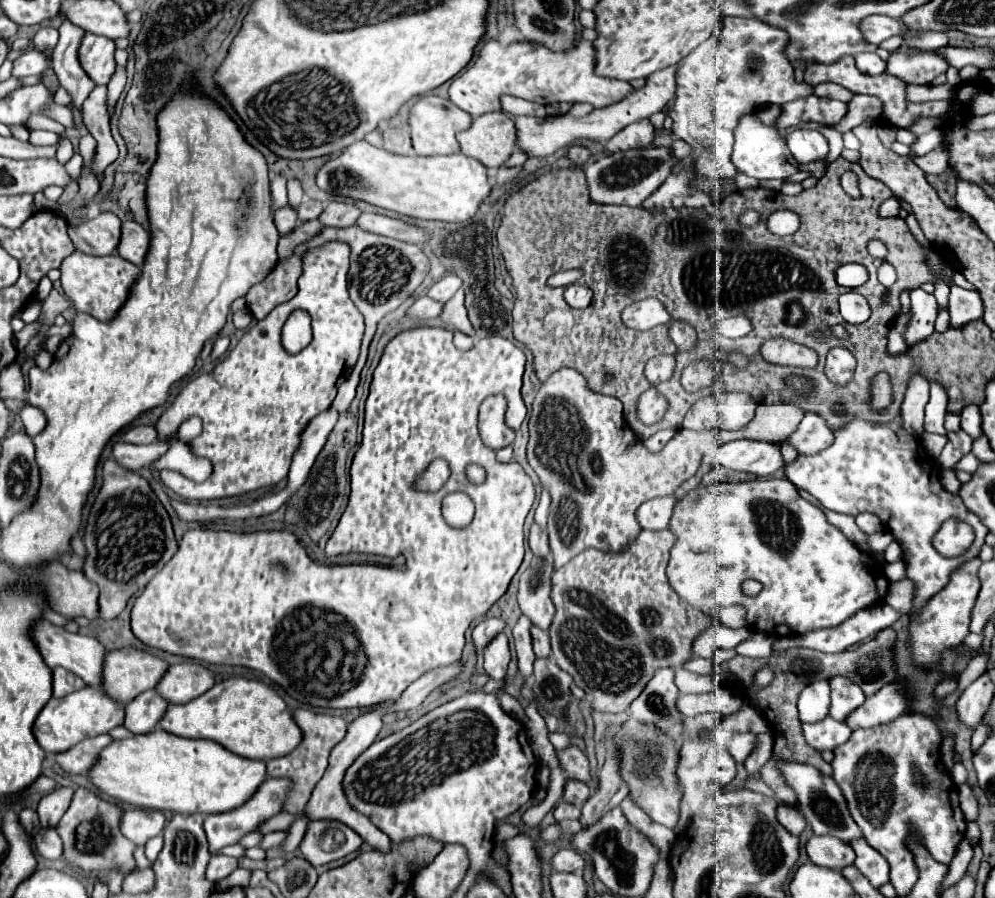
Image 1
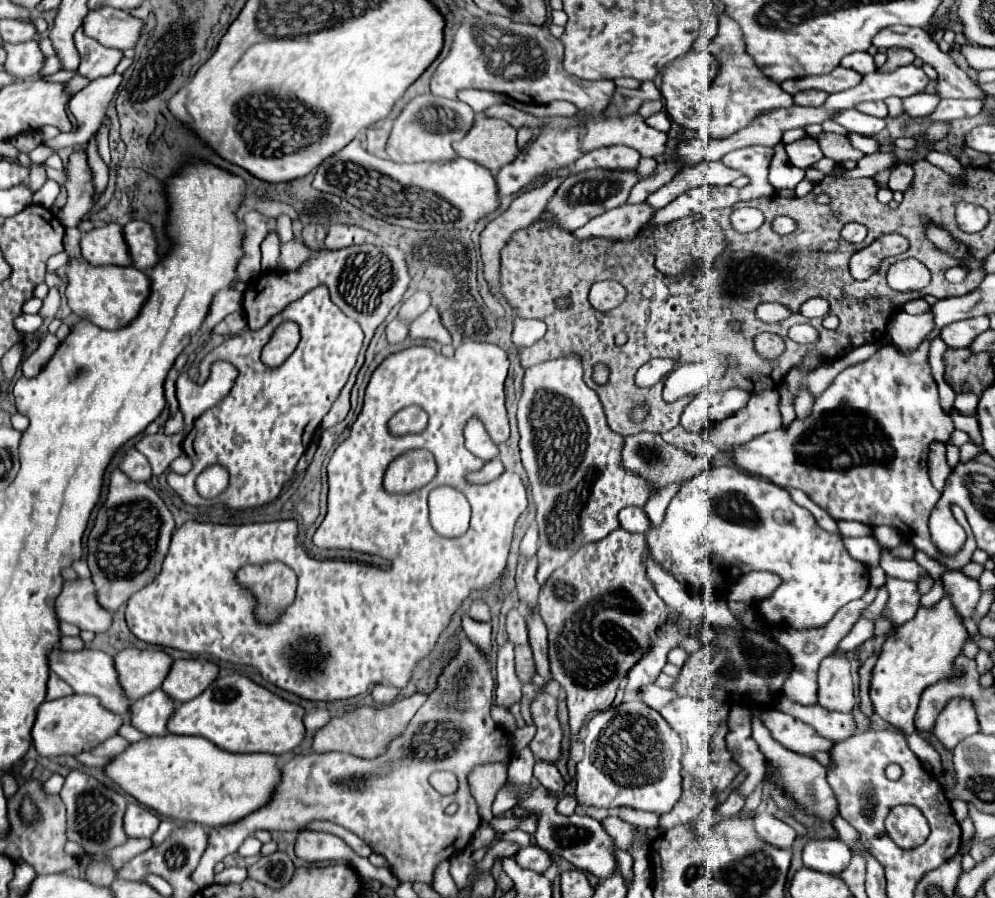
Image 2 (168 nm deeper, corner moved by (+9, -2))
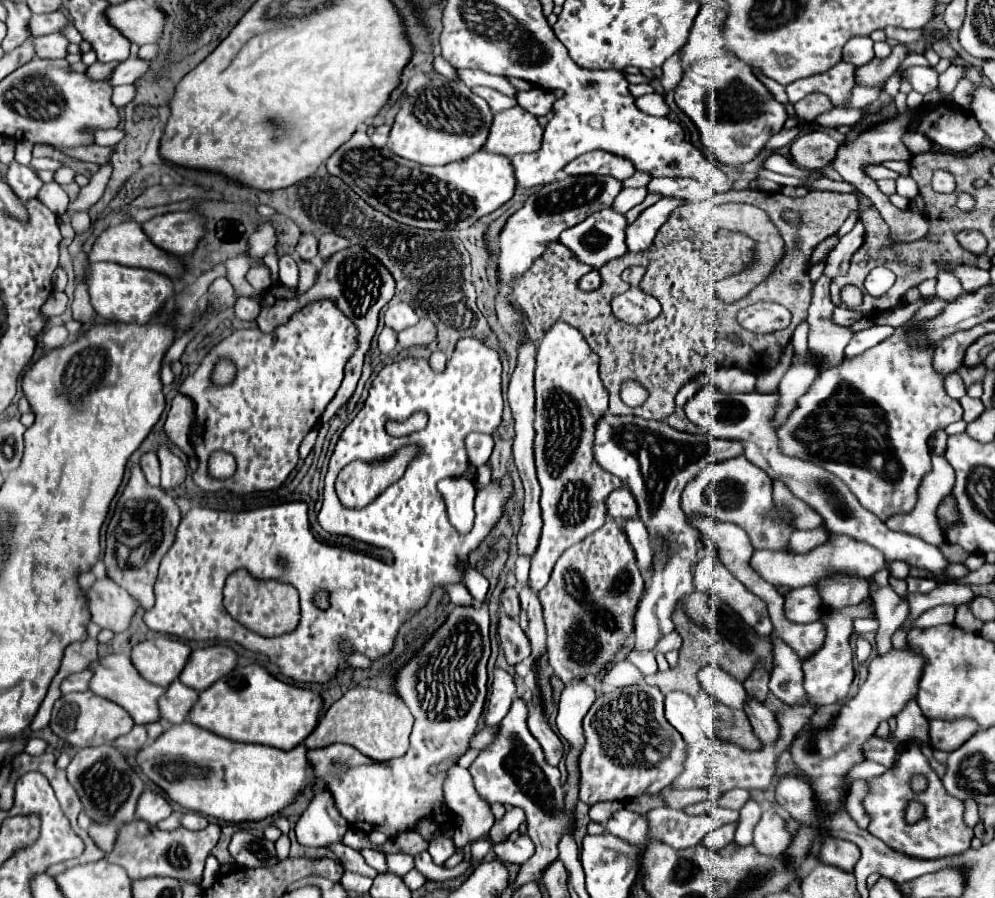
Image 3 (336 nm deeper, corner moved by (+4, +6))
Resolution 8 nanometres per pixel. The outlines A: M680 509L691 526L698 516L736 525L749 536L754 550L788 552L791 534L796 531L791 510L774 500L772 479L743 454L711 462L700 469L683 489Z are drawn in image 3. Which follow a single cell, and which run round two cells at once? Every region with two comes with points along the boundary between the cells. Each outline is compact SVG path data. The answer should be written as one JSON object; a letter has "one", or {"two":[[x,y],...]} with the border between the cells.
{"A":"one"}

